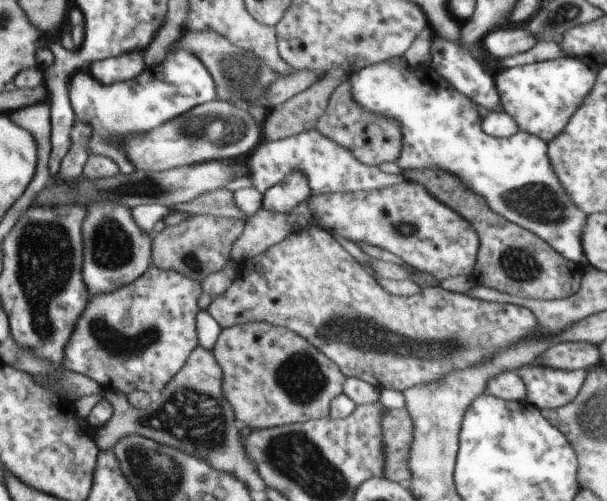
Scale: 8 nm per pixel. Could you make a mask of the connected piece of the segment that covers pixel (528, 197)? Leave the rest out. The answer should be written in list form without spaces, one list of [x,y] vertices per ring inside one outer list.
[[[392,58],[350,73],[351,96],[369,112],[394,118],[402,128],[402,149],[395,164],[402,169],[426,168],[446,170],[460,178],[474,194],[482,196],[487,206],[509,222],[531,231],[549,244],[569,262],[585,268],[589,265],[583,252],[582,235],[587,226],[587,215],[564,191],[559,178],[551,167],[547,144],[538,136],[516,132],[507,138],[495,138],[483,131],[481,118],[474,102],[456,89],[447,79],[431,72],[429,66],[410,67],[402,58]]]

